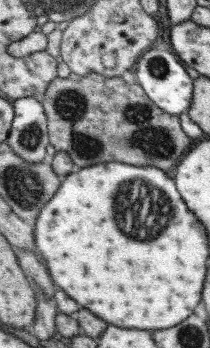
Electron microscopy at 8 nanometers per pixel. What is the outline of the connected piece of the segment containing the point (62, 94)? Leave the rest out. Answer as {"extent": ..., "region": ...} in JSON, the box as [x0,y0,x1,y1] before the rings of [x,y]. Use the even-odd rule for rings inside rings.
{"extent":[38,73,189,169],"region":[[[70,73],[65,78],[56,77],[42,95],[38,97],[42,105],[48,133],[48,143],[56,151],[64,151],[69,155],[75,167],[105,163],[105,161],[125,161],[127,165],[153,165],[157,169],[169,169],[177,165],[177,159],[187,151],[189,137],[181,131],[179,118],[161,111],[135,81],[130,85],[120,76],[105,78],[96,73],[87,75]]]}

